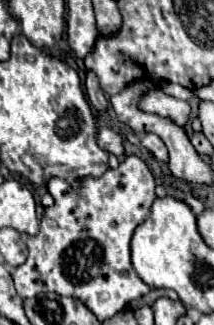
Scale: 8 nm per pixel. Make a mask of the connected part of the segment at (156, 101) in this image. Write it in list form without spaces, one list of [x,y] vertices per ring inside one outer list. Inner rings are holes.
[[[159,87],[149,89],[141,95],[139,109],[145,113],[155,113],[159,117],[167,117],[173,123],[177,123],[179,127],[185,127],[185,123],[189,121],[189,113],[191,113],[191,107],[187,101],[179,101],[179,99],[167,95]]]

